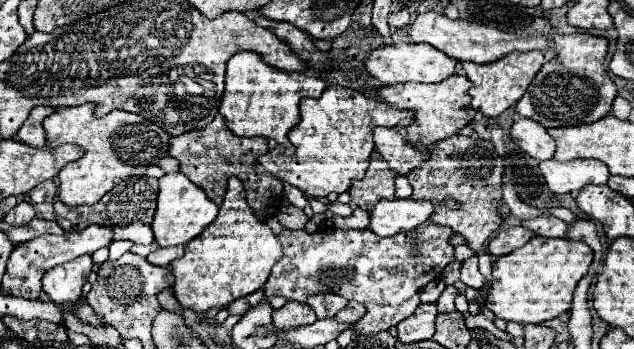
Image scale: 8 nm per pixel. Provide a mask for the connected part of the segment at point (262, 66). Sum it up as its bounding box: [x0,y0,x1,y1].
[219,53,323,155]

